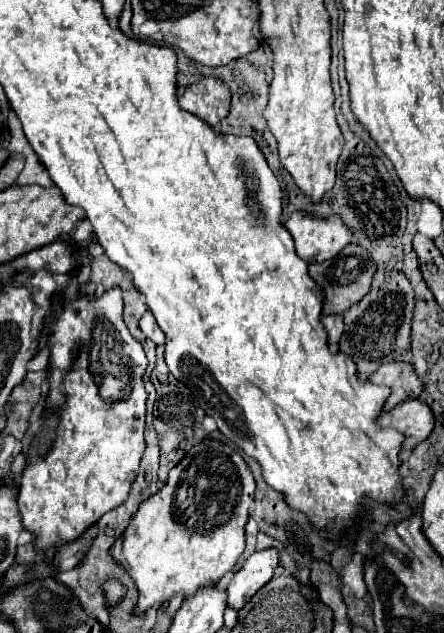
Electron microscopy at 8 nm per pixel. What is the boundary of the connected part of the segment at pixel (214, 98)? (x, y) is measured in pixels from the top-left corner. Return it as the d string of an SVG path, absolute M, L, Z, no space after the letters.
M203 76L201 80L189 84L179 96L179 104L183 110L203 118L211 126L219 124L229 114L229 102L229 88L221 78L215 76Z

